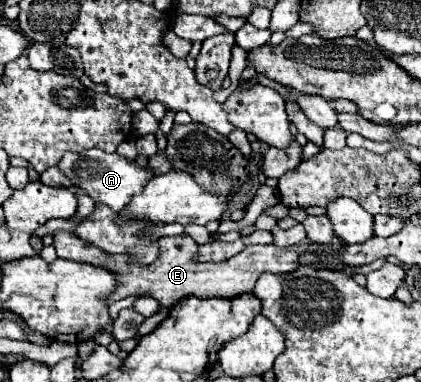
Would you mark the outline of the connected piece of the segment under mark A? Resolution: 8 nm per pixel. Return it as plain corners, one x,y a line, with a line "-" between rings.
88,149
82,153
72,153
68,151
60,163
58,169
70,179
70,183
74,187
80,187
86,195
90,195
94,199
94,203
102,203
108,205
114,211
122,211
124,205
128,205
128,201
142,191
142,187
146,187
146,183
150,181
150,173
148,169
138,167
136,163
126,161
124,157
120,157
118,153
104,153
102,149

